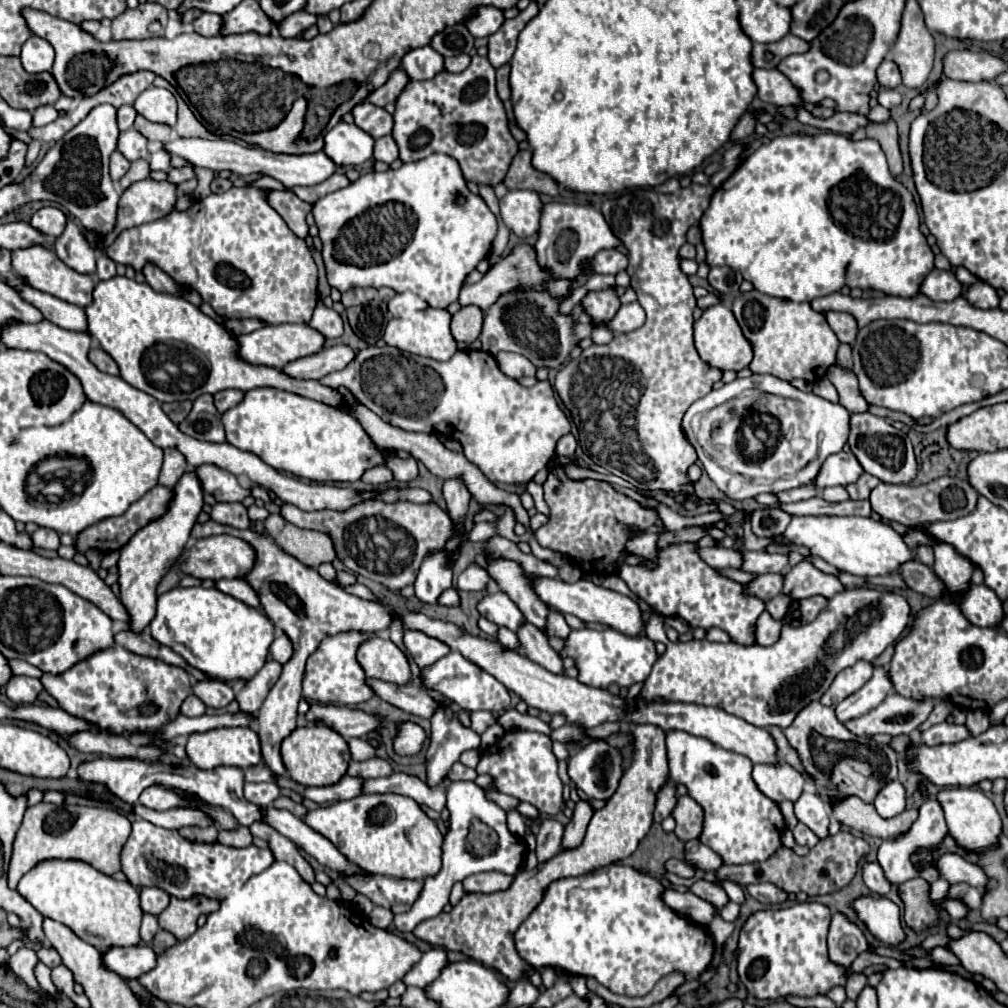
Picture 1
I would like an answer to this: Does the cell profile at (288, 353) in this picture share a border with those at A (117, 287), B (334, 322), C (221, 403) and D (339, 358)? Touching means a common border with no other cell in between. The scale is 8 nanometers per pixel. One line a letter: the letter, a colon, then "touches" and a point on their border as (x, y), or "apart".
A: touches (252, 363)
B: touches (317, 330)
C: apart
D: touches (302, 357)

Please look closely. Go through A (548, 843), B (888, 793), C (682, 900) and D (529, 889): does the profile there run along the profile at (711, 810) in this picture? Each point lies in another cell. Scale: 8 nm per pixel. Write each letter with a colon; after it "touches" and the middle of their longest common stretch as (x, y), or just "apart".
A: apart
B: apart
C: apart
D: touches (666, 754)

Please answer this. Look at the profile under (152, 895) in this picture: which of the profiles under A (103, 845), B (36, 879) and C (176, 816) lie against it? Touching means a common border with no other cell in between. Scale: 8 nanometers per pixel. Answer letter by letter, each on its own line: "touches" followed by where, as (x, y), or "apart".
A: apart
B: touches (140, 903)
C: apart

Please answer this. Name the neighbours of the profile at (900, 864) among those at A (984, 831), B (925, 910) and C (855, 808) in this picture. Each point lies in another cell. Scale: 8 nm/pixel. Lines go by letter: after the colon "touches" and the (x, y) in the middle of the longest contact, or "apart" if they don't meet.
A: touches (943, 813)
B: touches (908, 880)
C: touches (907, 828)

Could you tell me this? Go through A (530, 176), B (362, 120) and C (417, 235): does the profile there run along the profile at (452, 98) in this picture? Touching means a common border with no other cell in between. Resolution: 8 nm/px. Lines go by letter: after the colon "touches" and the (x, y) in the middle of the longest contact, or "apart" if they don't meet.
A: touches (510, 165)
B: touches (393, 124)
C: touches (447, 155)

